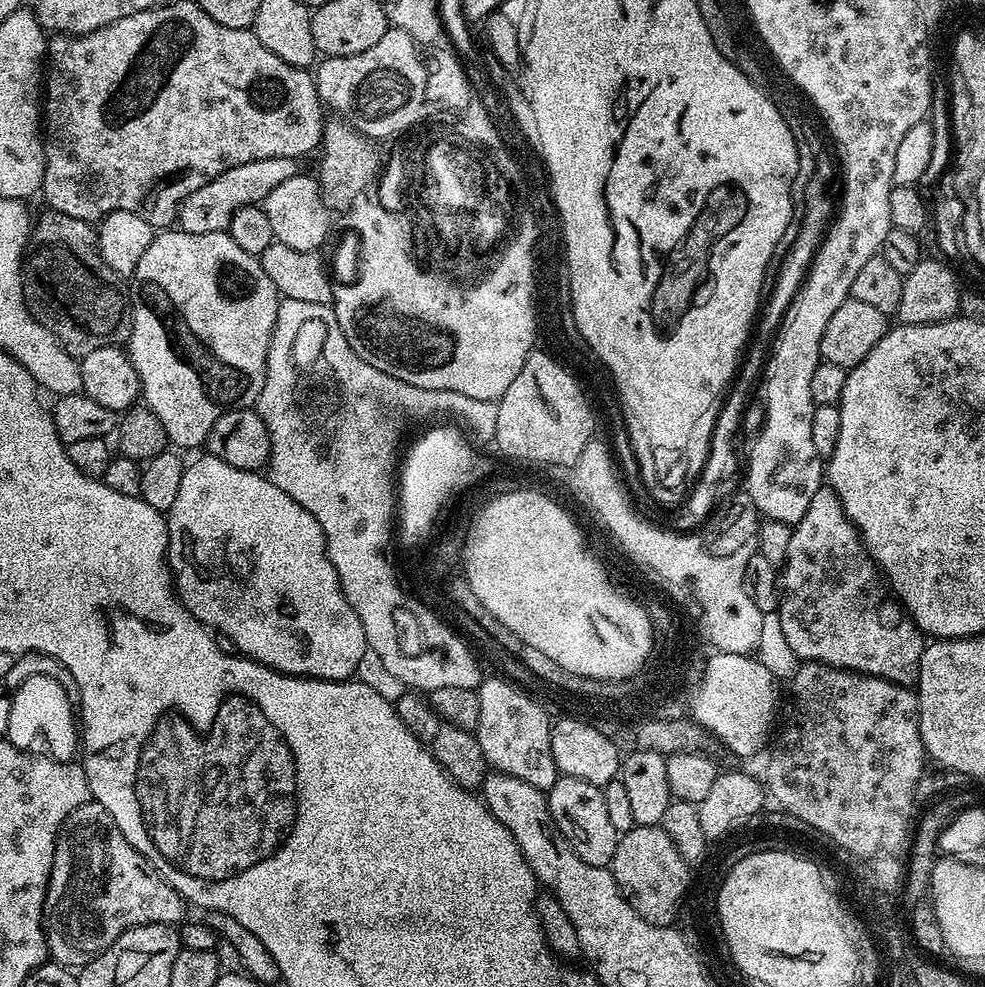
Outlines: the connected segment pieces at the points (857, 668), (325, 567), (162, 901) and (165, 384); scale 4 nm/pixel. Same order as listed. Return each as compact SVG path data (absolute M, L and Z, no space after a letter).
M821 486L814 493L814 498L810 498L810 506L806 509L806 514L802 514L800 521L792 528L788 555L782 565L782 595L778 611L782 622L782 631L786 633L786 642L790 642L790 650L794 650L797 661L829 664L831 668L844 668L848 672L860 672L863 676L877 676L904 687L915 685L916 679L920 676L920 659L926 647L926 637L920 627L912 621L911 616L891 595L884 596L884 588L886 592L885 581L878 575L873 561L862 547L860 531L855 528L852 519L842 510L842 502L838 498L838 494L833 488Z
M204 454L201 460L196 460L185 467L182 474L182 487L178 492L178 499L174 506L166 513L168 521L168 557L170 567L174 573L174 580L180 599L187 605L192 616L198 618L213 633L221 632L234 642L239 655L257 660L276 672L285 672L291 676L313 676L316 680L347 680L357 675L359 662L363 652L368 647L368 639L364 633L364 626L360 621L354 606L349 602L347 594L336 567L332 565L332 558L328 554L328 543L324 537L322 526L290 494L278 490L278 486L267 475L260 472L238 470L217 456Z
M83 804L66 818L60 827L60 835L56 837L54 862L48 879L42 919L48 955L55 963L73 970L79 969L109 948L126 930L147 924L179 925L185 919L184 908L186 909L186 901L178 894L178 890L166 883L152 869L148 859L134 850L130 842L126 842L122 830L118 830L114 818L110 818L101 804Z
M179 230L157 231L153 235L146 254L142 254L142 262L138 262L134 283L136 285L130 288L132 333L128 339L126 351L132 360L132 365L138 370L143 403L161 420L168 435L169 445L180 450L196 448L199 444L201 447L207 441L214 422L218 422L218 418L222 418L224 412L229 412L235 408L252 408L259 400L266 382L268 351L270 350L272 331L276 325L282 297L277 292L274 282L270 282L270 278L266 278L266 270L262 270L259 259L246 254L246 250L242 250L242 246L238 246L238 242L234 242L234 238L229 236L227 232L186 234Z

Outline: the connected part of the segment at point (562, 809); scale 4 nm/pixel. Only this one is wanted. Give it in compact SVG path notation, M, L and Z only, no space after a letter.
M557 775L554 786L546 793L550 814L556 823L556 829L566 838L566 842L590 866L608 868L614 858L618 833L610 823L606 811L606 798L603 788L590 782L582 782L582 778L570 778Z

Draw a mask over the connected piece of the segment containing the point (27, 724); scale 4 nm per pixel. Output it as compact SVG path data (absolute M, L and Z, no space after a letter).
M32 674L24 679L18 690L15 692L6 720L6 738L8 742L21 750L31 749L37 736L43 736L48 744L47 751L53 760L69 763L75 759L74 752L80 744L80 734L76 723L76 712L65 688L52 676L48 674Z

